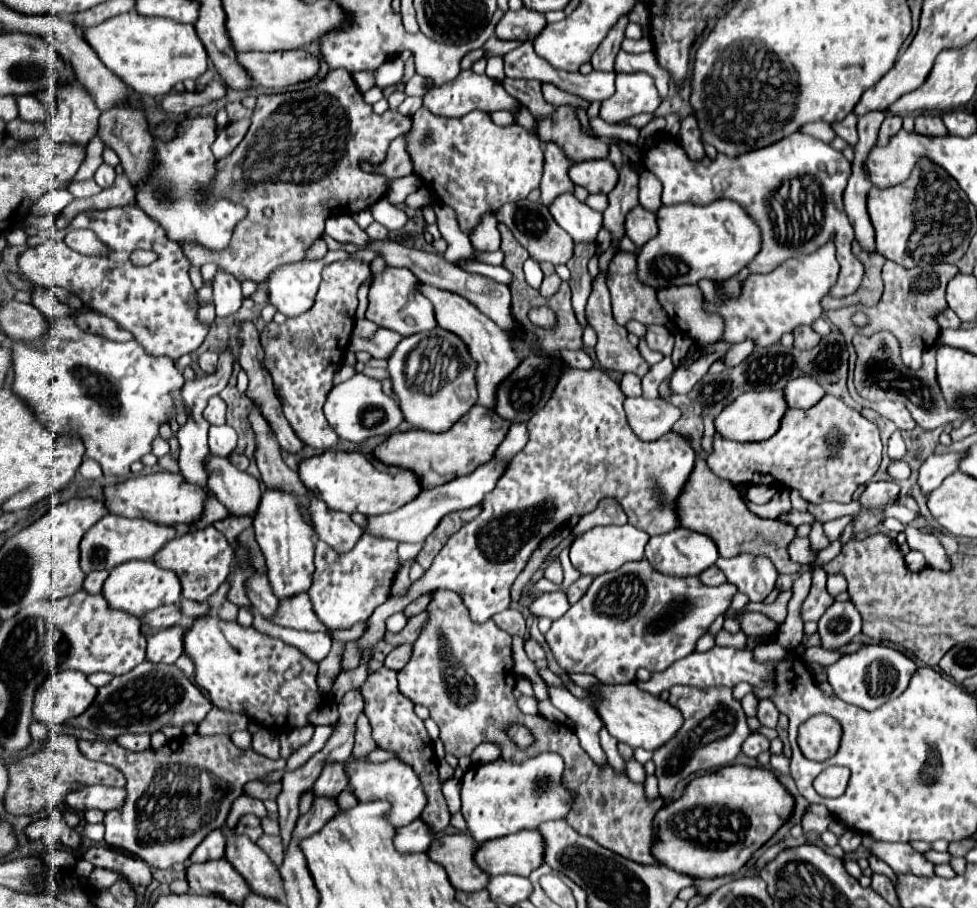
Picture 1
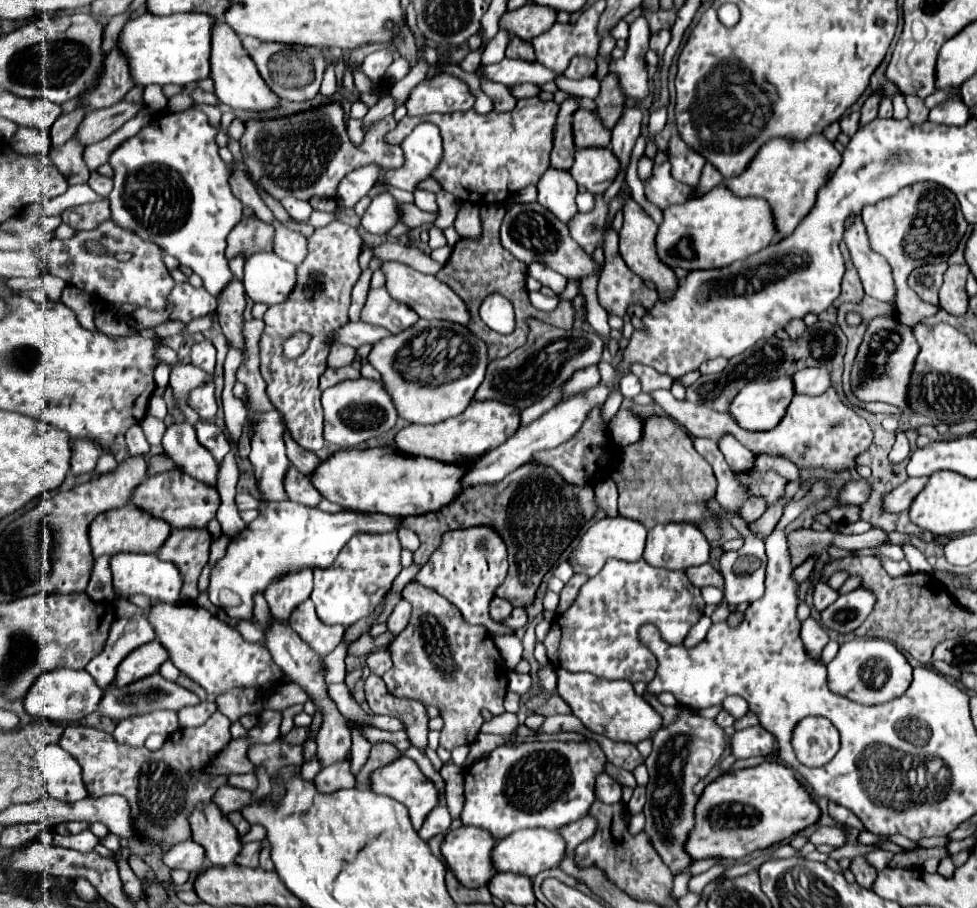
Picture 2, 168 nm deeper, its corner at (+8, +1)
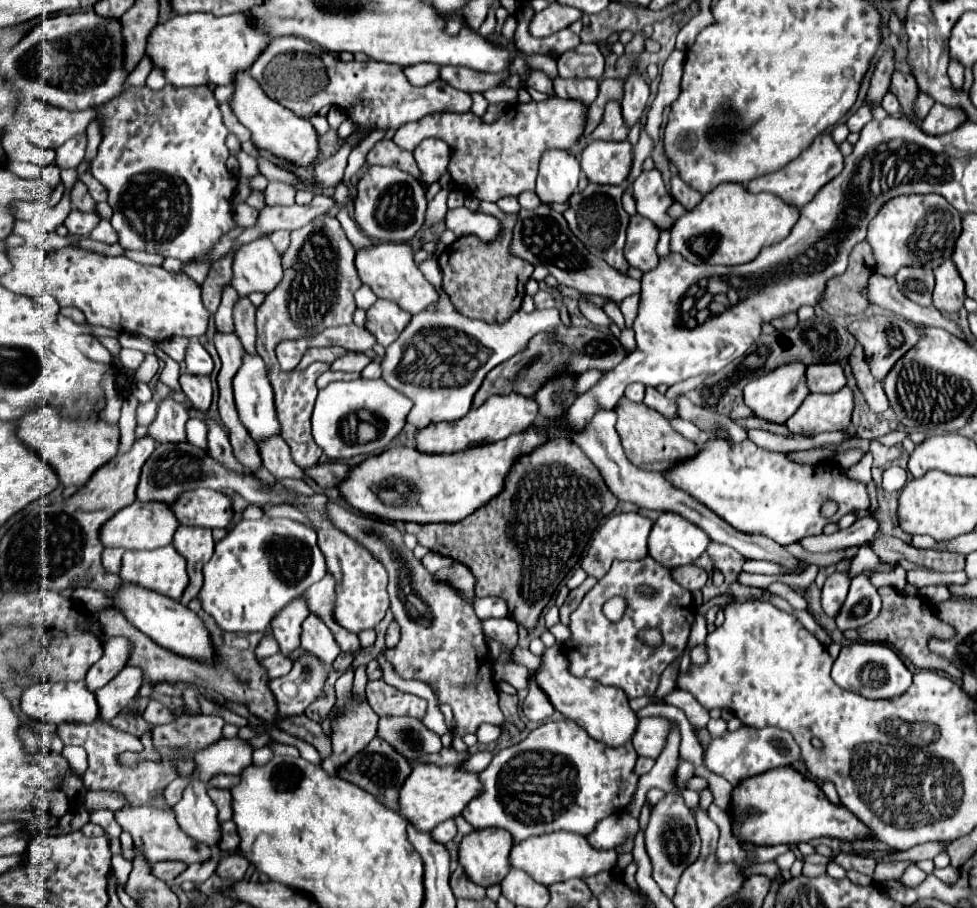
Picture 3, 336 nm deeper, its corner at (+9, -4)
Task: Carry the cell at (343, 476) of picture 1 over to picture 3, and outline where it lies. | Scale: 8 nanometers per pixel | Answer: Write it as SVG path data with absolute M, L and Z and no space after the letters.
M531 425L523 433L511 435L505 441L487 443L483 447L473 447L451 455L431 455L413 447L393 447L353 467L353 475L341 483L339 491L351 507L361 513L377 515L389 521L457 523L497 497L505 487L511 467L543 443L545 435L537 431L537 425Z

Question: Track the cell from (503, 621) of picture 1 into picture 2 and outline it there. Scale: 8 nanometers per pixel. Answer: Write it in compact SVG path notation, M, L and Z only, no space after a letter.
M494 598L494 602L492 602L492 606L490 606L490 616L496 620L496 622L504 622L508 616L510 616L510 612L512 612L512 606L510 606L510 602L506 602L504 598Z

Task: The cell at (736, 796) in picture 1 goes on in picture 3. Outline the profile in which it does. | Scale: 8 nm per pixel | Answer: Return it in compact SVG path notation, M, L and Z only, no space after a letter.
M777 767L761 773L757 777L749 777L733 789L731 801L731 821L733 833L739 841L749 841L755 845L779 845L779 843L801 843L819 837L813 835L841 835L835 839L841 841L857 841L857 839L873 839L871 829L861 823L849 809L843 805L831 803L821 787L799 773L793 767Z

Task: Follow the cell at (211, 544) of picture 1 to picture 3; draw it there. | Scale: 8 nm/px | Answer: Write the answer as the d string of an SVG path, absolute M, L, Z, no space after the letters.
M179 525L175 537L173 537L173 547L177 553L181 553L187 559L187 573L189 573L189 585L185 589L185 595L179 599L181 605L187 605L197 591L201 589L203 583L203 565L211 559L213 555L213 535L209 527L189 527L189 525Z

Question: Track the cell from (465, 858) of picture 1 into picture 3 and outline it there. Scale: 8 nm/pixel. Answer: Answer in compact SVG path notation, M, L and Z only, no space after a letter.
M483 829L463 837L459 845L459 861L469 879L481 887L501 883L511 871L509 853L515 841L505 829Z

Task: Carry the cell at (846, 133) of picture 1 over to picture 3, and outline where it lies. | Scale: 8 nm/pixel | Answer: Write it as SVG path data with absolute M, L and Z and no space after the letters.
M861 105L849 119L847 119L847 127L851 133L859 133L867 123L871 121L871 111L867 105Z

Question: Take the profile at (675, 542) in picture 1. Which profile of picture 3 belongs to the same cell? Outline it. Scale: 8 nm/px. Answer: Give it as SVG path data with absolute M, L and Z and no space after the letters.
M661 513L649 535L649 555L673 569L693 563L711 543L709 535L679 513Z

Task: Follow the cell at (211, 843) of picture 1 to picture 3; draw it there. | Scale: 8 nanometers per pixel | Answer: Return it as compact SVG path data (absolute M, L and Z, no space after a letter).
M163 861L163 863L151 863L149 865L153 875L165 883L173 881L177 875L181 875L185 871L185 867L181 867L181 863L169 863L169 861Z

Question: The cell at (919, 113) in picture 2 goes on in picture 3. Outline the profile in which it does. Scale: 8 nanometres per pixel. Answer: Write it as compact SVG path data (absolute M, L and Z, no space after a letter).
M895 69L893 75L891 75L889 91L893 91L899 97L899 103L905 109L905 113L913 111L911 107L913 107L913 101L917 99L917 81L915 81L913 75Z

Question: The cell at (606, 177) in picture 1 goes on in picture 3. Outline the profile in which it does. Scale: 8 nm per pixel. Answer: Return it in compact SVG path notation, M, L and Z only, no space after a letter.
M593 139L581 153L581 169L591 183L621 185L633 165L633 145Z

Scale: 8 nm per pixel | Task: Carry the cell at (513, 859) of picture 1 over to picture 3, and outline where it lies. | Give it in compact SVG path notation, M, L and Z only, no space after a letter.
M561 831L561 833L549 833L539 835L533 839L525 839L517 843L511 851L511 867L523 869L525 873L533 875L539 883L553 885L567 879L583 879L597 875L601 871L611 871L617 865L617 851L615 849L595 849L589 845L589 841L583 835Z

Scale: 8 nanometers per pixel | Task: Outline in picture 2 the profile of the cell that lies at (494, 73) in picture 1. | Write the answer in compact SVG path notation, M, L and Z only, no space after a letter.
M500 30L494 36L494 40L486 46L486 50L482 54L482 64L496 64L496 62L500 62L504 58L504 50L506 50L508 38L510 38L510 34L506 34L506 32Z

